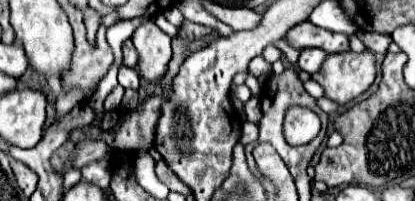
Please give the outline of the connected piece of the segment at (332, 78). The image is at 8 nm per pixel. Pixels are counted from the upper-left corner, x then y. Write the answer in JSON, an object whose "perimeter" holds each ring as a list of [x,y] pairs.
{"perimeter":[[[370,51],[364,53],[336,53],[328,55],[320,73],[312,75],[324,89],[324,97],[344,105],[362,95],[376,79],[376,63]]]}

